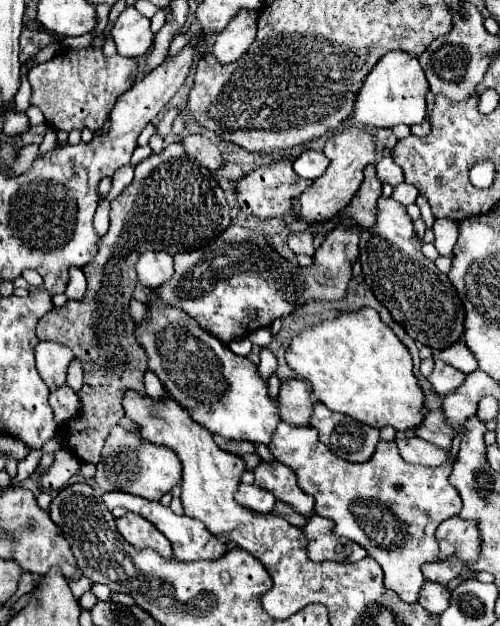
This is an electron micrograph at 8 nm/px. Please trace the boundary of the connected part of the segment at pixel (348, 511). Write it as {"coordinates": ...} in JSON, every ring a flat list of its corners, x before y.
{"coordinates":[[280,422,274,438,270,442,270,452,286,466,290,466,298,478,300,488,314,496,314,512,326,518,332,518,336,522,334,532,338,536,344,536,348,540,358,542,366,548,368,556,372,556,384,570,384,586,388,590,394,590,404,602,416,602,420,588,424,584,422,576,422,564,424,562,436,562,438,560,438,540,436,540,436,528,446,518,458,514,462,502,454,486,450,486,448,476,452,470,452,464,442,464,438,468,426,468,418,464,408,464,400,458,398,450,394,448,394,442,378,442,376,452,370,462,348,462,338,456,334,456,320,440,318,432,310,426,298,428,290,426,286,422]]}

